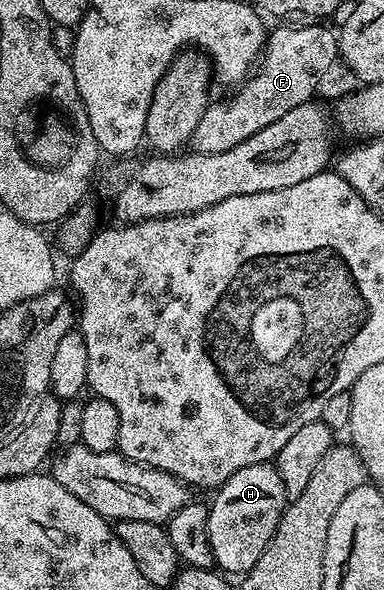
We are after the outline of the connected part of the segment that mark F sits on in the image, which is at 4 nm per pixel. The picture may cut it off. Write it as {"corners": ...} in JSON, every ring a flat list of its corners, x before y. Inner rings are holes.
{"corners":[[282,23,279,29,271,28,266,38,266,48,262,51,260,64,256,72,247,77,227,101,218,101,215,105,207,104,198,114,198,126,190,136,189,148,199,153,216,155,220,151,228,151,236,147,236,143,244,143,244,139,256,135,256,131,268,127,268,123,276,123,292,107,300,107,311,100,322,81,322,76,339,60,338,38,335,30,325,29,322,23]]}

